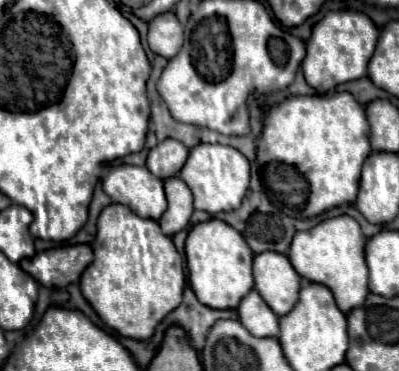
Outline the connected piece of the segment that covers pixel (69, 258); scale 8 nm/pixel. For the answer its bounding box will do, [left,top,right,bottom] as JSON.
[20,244,92,288]

